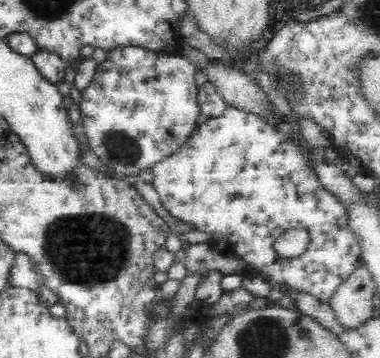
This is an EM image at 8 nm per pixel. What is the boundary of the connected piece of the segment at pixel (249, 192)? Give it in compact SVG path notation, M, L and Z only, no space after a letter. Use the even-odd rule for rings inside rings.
M229 106L229 108L226 108L226 111L218 116L218 118L210 118L207 122L197 124L195 129L190 132L190 136L186 139L186 142L183 142L182 146L174 151L174 154L153 164L151 166L151 172L154 174L154 180L152 180L151 184L154 189L156 189L162 206L170 215L174 216L176 220L192 226L195 230L204 231L210 234L211 238L208 242L216 252L225 257L236 257L240 260L244 259L244 262L256 266L256 269L260 269L260 277L270 284L276 294L281 294L279 286L284 283L286 287L298 289L326 303L335 293L335 290L353 272L356 272L358 268L362 268L364 264L360 245L357 242L357 234L354 233L350 226L350 211L348 207L340 201L340 197L336 197L334 193L330 193L330 191L320 183L318 172L315 170L313 164L314 154L316 154L316 151L308 145L308 141L302 141L302 138L294 137L294 134L290 133L290 131L286 131L286 127L280 129L280 127L268 122L265 116L251 114L250 112L239 110L234 106ZM288 229L304 229L307 230L309 234L308 248L306 252L297 259L280 259L272 248L276 238Z

